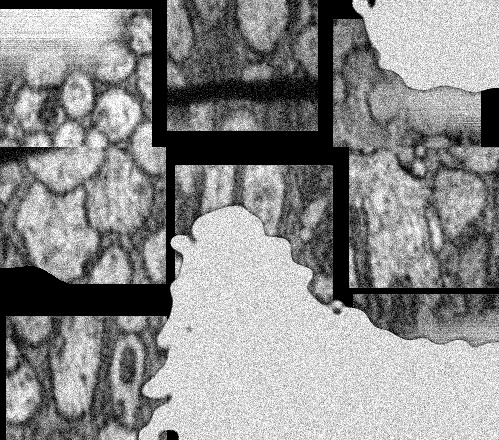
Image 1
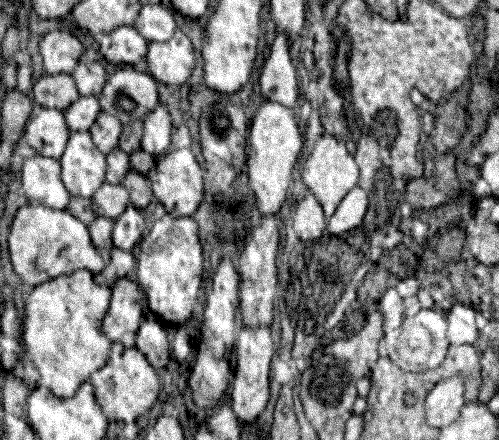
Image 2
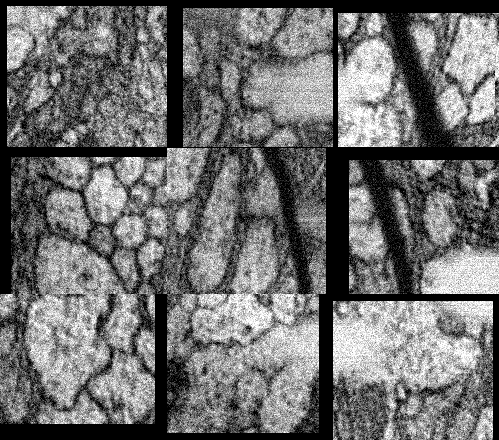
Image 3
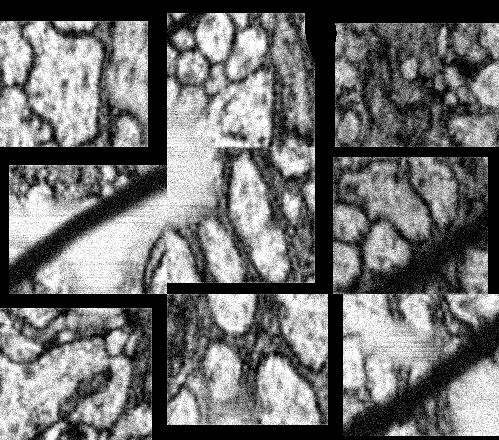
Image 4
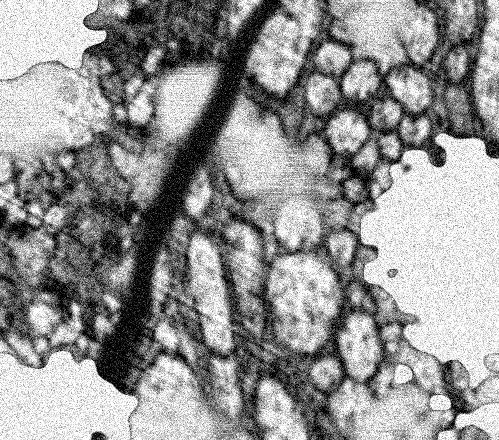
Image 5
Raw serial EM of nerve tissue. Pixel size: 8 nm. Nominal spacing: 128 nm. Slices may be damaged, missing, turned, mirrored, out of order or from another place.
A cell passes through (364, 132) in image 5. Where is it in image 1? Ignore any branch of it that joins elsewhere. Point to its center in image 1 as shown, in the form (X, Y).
(116, 112)

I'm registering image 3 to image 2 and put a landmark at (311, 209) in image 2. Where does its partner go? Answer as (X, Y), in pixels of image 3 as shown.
(448, 103)

